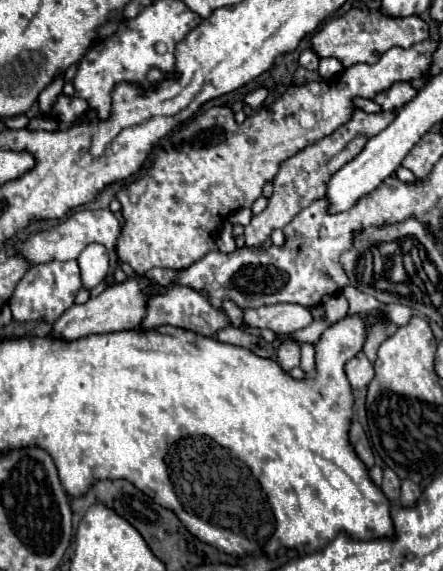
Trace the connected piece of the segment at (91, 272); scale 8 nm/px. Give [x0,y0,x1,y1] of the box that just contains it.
[78,244,110,290]

